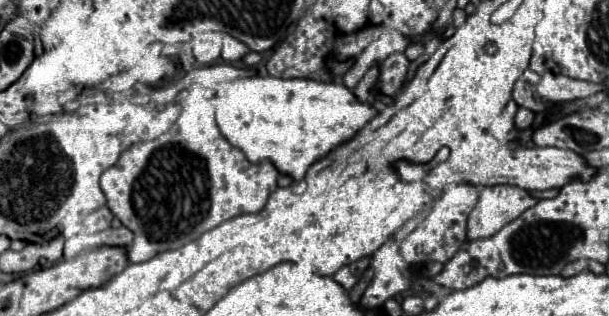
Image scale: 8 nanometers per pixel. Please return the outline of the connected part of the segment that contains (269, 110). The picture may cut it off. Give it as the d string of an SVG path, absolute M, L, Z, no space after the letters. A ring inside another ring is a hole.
M245 68L245 71L255 71L255 77L243 77L243 79L235 79L235 81L225 81L225 83L221 83L221 85L217 85L217 87L215 87L215 97L213 97L213 103L215 103L215 115L217 115L217 125L219 125L219 131L221 131L221 133L223 133L223 137L227 137L227 141L231 141L231 145L235 145L235 147L239 147L239 149L241 149L241 151L243 151L243 153L245 153L245 155L247 155L247 159L249 159L249 161L251 161L251 163L259 163L259 161L265 161L265 159L267 159L267 161L271 161L271 163L273 163L273 165L275 165L275 169L277 169L277 171L279 171L279 173L281 173L281 175L287 175L287 177L291 177L291 179L293 179L293 181L301 181L301 179L303 179L303 177L305 177L305 171L307 171L307 169L309 169L309 165L311 165L311 163L315 163L315 161L317 161L317 159L321 159L321 157L325 157L325 155L327 155L327 153L329 153L329 151L333 151L333 149L335 149L335 147L337 147L337 145L341 145L341 143L345 143L345 141L347 141L347 139L351 139L351 137L353 137L353 135L355 135L355 133L357 133L357 131L359 131L359 129L361 129L361 127L363 127L363 125L365 125L365 123L367 123L367 121L371 121L371 119L373 119L373 117L375 117L375 113L377 113L377 107L373 107L373 105L371 105L371 103L361 103L361 101L357 101L357 99L355 99L355 95L353 95L353 91L351 91L351 89L347 89L347 87L345 87L345 85L343 85L343 83L341 83L341 81L333 81L333 83L323 83L323 81L313 81L313 79L305 79L305 78L289 78L289 79L283 79L283 78L277 78L277 77L272 77L272 76L270 76L270 75L265 75L265 76L264 76L264 77L262 77L262 76L261 76L261 75L259 75L259 74L258 74L258 72L257 72L257 71L256 71L256 70L254 70L254 69L251 69L251 68L248 68L248 69L246 69L246 68Z

